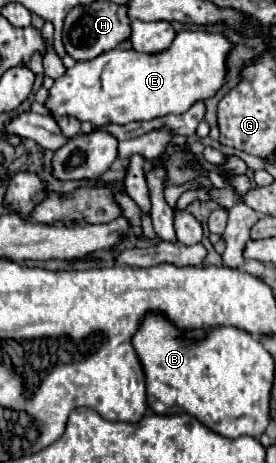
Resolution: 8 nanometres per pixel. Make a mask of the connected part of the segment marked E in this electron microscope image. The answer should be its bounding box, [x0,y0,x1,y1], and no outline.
[46,31,230,127]

